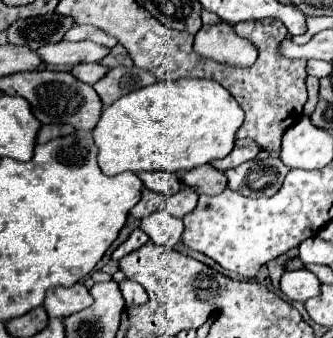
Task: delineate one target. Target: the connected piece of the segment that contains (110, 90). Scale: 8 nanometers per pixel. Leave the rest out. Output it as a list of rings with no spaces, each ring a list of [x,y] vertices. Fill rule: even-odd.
[[[137,66],[131,68],[111,68],[97,84],[95,90],[105,106],[113,104],[121,96],[135,92],[139,88],[155,84],[157,78],[149,70],[141,70]]]

